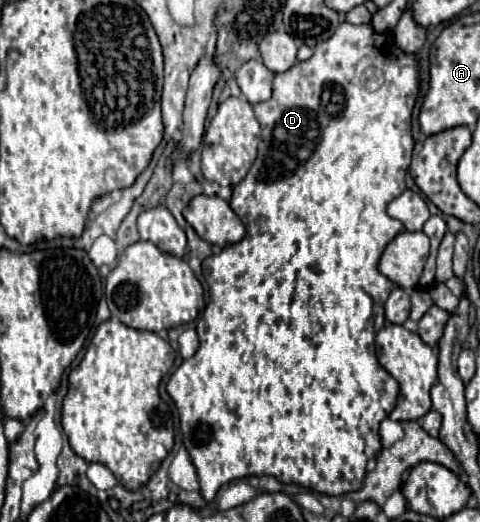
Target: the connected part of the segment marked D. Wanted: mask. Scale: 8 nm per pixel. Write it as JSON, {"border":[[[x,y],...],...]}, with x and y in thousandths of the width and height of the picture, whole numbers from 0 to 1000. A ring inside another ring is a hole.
{"border":[[[708,44],[700,63],[692,71],[683,71],[679,79],[667,79],[658,82],[658,94],[654,94],[654,105],[638,117],[621,117],[613,128],[604,128],[600,136],[592,140],[579,140],[571,148],[571,170],[567,170],[567,186],[558,193],[546,193],[546,197],[533,197],[529,201],[529,216],[533,216],[533,228],[546,243],[546,266],[542,266],[542,278],[538,278],[538,301],[529,308],[529,316],[521,320],[517,335],[483,362],[483,381],[479,381],[479,397],[492,404],[492,412],[508,423],[513,431],[513,454],[488,469],[475,469],[467,473],[454,489],[438,489],[433,496],[421,500],[421,519],[425,519],[425,531],[429,531],[429,542],[438,550],[438,569],[429,582],[423,602],[410,617],[410,640],[417,653],[413,672],[404,676],[404,684],[388,688],[354,722],[350,738],[346,738],[346,749],[354,753],[354,761],[363,764],[367,780],[371,780],[371,791],[375,791],[375,822],[379,822],[379,833],[383,833],[383,856],[392,860],[404,891],[408,891],[408,902],[413,902],[413,914],[417,914],[417,944],[425,948],[429,960],[442,960],[450,941],[467,929],[467,925],[479,925],[483,918],[500,918],[500,914],[513,914],[513,910],[571,910],[575,918],[583,918],[588,925],[621,925],[621,929],[633,929],[638,937],[650,937],[650,941],[663,941],[663,944],[675,944],[675,948],[717,948],[717,944],[729,944],[729,941],[746,941],[750,937],[750,925],[758,921],[758,910],[763,910],[763,883],[771,875],[783,872],[783,864],[792,864],[792,837],[788,837],[788,818],[792,818],[792,807],[804,803],[813,795],[813,787],[821,784],[825,776],[825,761],[829,761],[829,734],[817,718],[808,718],[808,711],[800,711],[800,703],[792,703],[788,688],[783,688],[783,672],[779,672],[779,646],[783,646],[783,634],[792,634],[792,626],[800,623],[800,577],[808,573],[821,542],[800,531],[792,519],[788,519],[788,500],[792,500],[792,489],[800,481],[800,473],[842,439],[842,431],[829,423],[829,420],[817,420],[808,416],[804,408],[804,397],[817,381],[825,381],[842,362],[842,339],[846,339],[846,328],[850,328],[850,316],[854,316],[854,305],[858,305],[858,282],[863,282],[863,266],[858,266],[858,209],[863,209],[863,197],[867,197],[867,186],[875,178],[875,125],[871,125],[871,105],[867,102],[846,102],[838,94],[821,94],[829,90],[825,79],[821,79],[821,63],[817,59],[800,59],[800,63],[788,63],[775,56],[775,48],[733,48],[733,44]]]}

